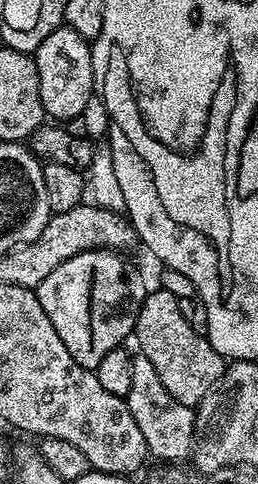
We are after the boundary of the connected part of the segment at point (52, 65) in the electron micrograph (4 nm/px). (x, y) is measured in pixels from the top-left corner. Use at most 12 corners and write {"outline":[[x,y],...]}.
{"outline":[[60,27],[33,53],[47,117],[83,115],[96,92],[91,45]]}

